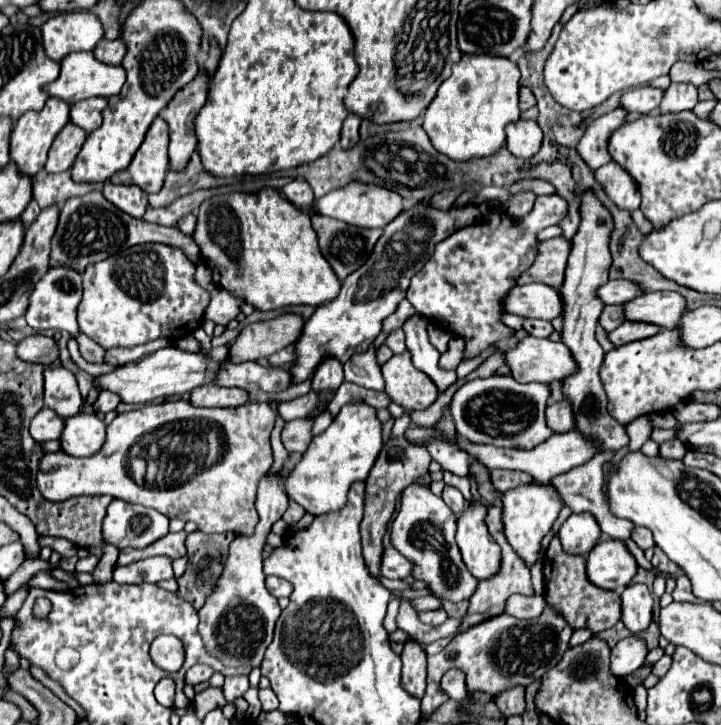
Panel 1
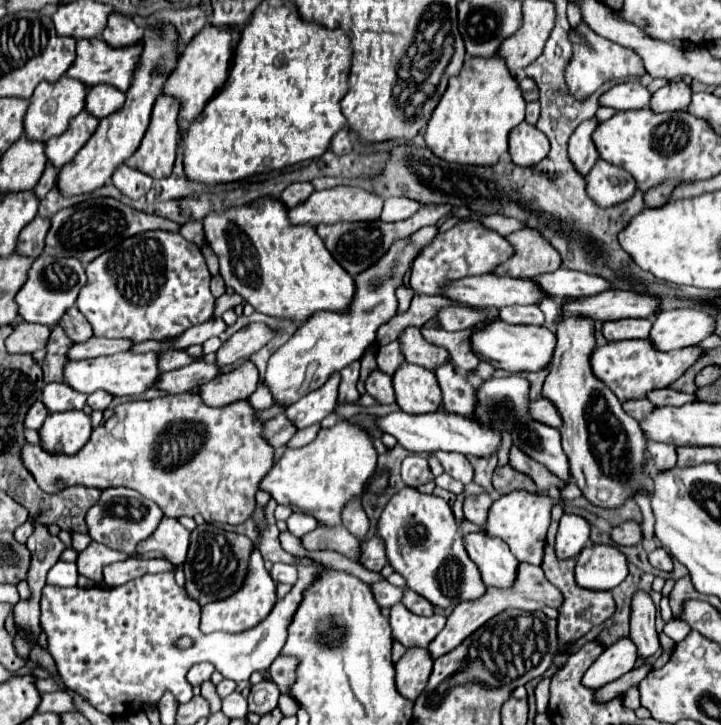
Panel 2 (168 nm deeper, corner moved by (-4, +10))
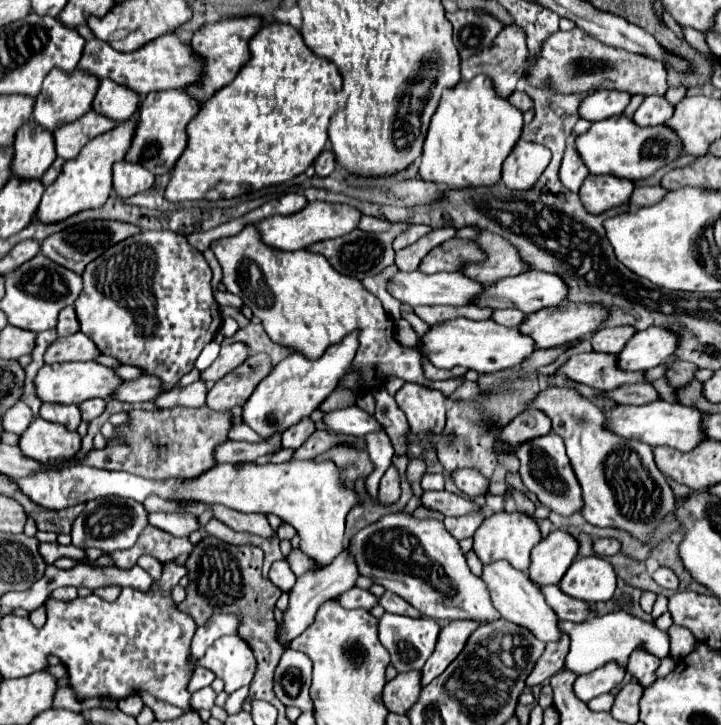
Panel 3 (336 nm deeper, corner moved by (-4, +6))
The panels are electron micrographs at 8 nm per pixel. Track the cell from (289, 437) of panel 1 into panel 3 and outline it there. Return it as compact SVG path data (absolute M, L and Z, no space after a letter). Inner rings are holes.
M275 434L269 440L263 440L259 444L225 440L225 444L219 444L215 448L215 460L217 462L231 462L231 464L237 464L237 462L255 462L259 456L273 454L279 448L281 448L281 436L279 434Z

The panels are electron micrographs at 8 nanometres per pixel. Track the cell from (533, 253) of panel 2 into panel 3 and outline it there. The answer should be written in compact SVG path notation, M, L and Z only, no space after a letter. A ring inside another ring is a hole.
M481 232L477 238L473 238L473 242L485 252L487 258L481 264L465 264L465 268L461 268L461 272L467 278L477 280L479 284L495 284L507 276L517 276L527 270L523 260L519 258L517 250L501 236L497 236L493 232ZM481 276L483 276L483 280L481 280ZM491 276L497 276L497 278L493 280Z

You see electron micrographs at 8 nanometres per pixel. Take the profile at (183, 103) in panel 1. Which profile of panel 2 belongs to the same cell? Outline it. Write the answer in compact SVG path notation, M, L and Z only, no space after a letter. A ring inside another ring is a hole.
M207 26L183 50L183 54L177 62L177 68L173 70L173 74L169 76L169 80L165 82L165 88L163 88L163 94L173 96L181 102L179 118L177 118L181 132L187 132L187 128L195 120L197 112L201 112L205 108L205 104L225 84L227 74L229 74L229 66L231 66L233 48L235 48L237 40L239 40L239 30L221 28L221 26Z

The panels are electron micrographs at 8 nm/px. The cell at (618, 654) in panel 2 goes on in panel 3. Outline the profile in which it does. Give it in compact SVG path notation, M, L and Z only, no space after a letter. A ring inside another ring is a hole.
M607 664L599 670L593 670L585 676L579 676L573 684L573 690L575 690L575 696L583 702L589 702L593 700L595 696L601 696L601 694L607 694L611 692L615 686L621 684L625 676L625 668L617 666L617 664Z

